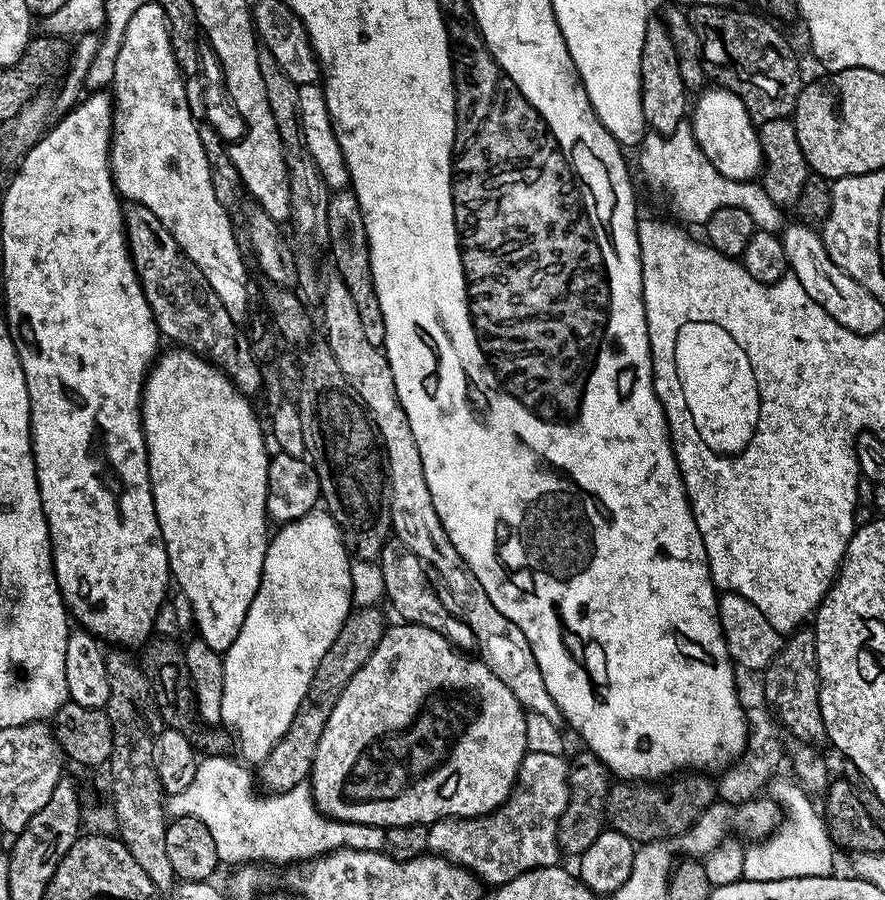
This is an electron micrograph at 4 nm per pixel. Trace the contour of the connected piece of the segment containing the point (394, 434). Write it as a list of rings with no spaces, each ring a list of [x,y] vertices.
[[[338,278],[325,283],[322,288],[322,305],[324,304],[324,336],[329,350],[338,358],[338,366],[342,366],[342,374],[354,386],[358,398],[367,408],[380,441],[384,444],[384,457],[388,460],[388,489],[392,505],[390,518],[395,539],[400,540],[425,565],[430,566],[433,573],[440,575],[440,580],[453,592],[451,603],[461,620],[465,620],[474,630],[479,655],[486,666],[510,686],[514,698],[528,712],[543,714],[550,722],[564,724],[564,715],[558,710],[554,698],[550,698],[550,690],[546,690],[546,682],[542,682],[542,670],[538,670],[538,662],[534,658],[534,650],[530,650],[530,642],[526,642],[526,634],[506,618],[490,602],[485,592],[478,590],[472,578],[472,571],[464,564],[463,558],[454,550],[442,522],[438,518],[438,510],[434,510],[434,502],[430,498],[430,486],[426,486],[426,470],[422,470],[422,454],[418,454],[418,442],[414,442],[414,430],[410,430],[410,422],[406,418],[406,410],[402,410],[400,399],[394,386],[394,374],[388,365],[381,349],[370,346],[366,333],[362,330],[362,321],[358,319],[358,310],[354,307],[354,298]]]

